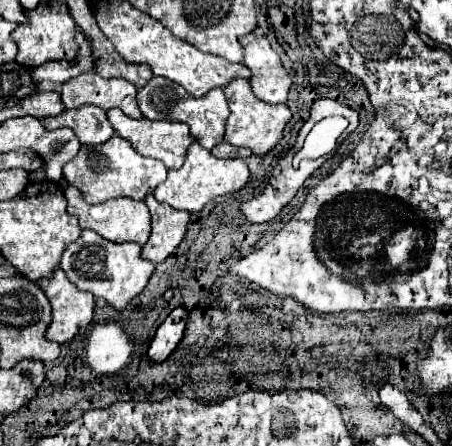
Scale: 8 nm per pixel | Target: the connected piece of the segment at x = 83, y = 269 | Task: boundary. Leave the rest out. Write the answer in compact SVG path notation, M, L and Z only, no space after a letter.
M83 231L81 237L69 245L61 259L61 269L67 279L77 285L81 291L89 291L95 297L103 297L115 309L125 309L133 297L137 297L147 281L151 279L155 265L141 257L141 245L137 243L111 243L101 239L95 231Z

